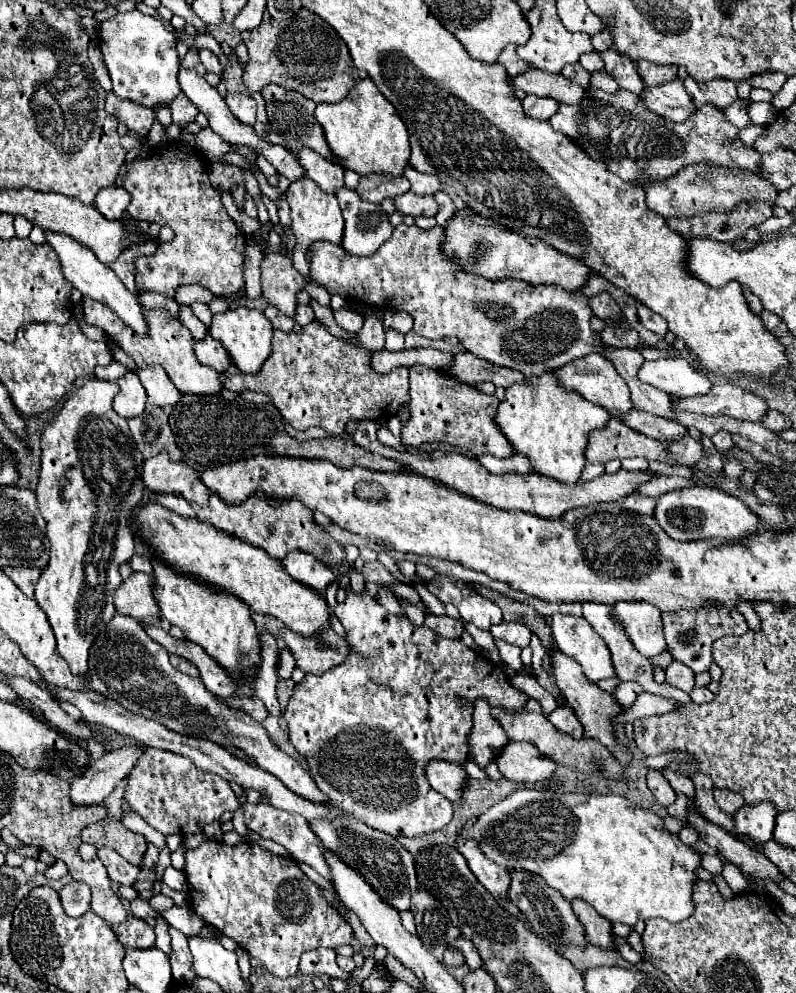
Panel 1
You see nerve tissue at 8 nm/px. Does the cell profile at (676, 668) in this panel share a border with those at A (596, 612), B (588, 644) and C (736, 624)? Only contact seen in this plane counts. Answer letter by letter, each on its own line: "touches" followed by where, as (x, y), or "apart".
A: touches (678, 688)
B: apart
C: touches (685, 664)

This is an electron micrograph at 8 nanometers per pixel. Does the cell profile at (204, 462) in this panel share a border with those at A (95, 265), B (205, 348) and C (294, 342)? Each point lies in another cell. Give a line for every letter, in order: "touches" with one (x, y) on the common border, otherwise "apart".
A: apart
B: apart
C: touches (278, 410)

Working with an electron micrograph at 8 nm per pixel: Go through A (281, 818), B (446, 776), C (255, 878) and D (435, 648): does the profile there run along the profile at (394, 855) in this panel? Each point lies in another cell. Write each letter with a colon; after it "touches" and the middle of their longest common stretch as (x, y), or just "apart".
A: touches (314, 833)
B: apart
C: apart
D: touches (369, 825)

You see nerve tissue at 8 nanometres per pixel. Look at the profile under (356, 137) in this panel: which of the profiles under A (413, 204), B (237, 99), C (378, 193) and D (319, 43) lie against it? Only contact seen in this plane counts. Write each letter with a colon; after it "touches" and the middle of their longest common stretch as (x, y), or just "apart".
A: apart
B: apart
C: touches (383, 172)
D: touches (345, 96)

